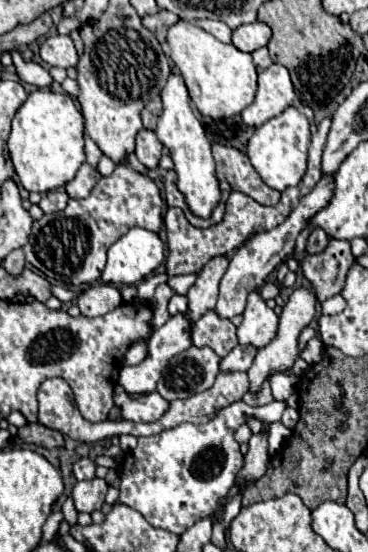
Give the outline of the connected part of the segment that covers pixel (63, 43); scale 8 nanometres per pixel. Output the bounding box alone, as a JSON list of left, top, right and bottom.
[41,35,77,67]

